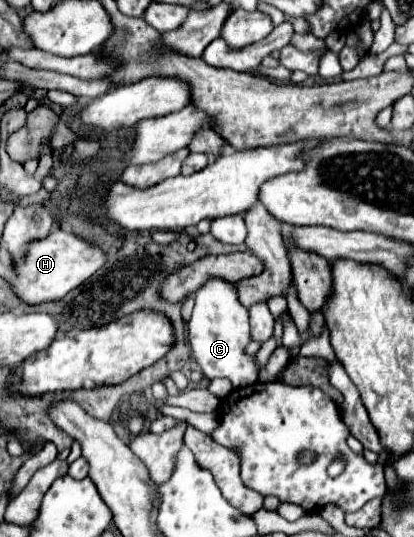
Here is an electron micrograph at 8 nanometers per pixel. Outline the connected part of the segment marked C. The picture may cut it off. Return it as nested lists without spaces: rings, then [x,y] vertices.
[[[223,278],[207,280],[195,292],[195,308],[187,326],[189,326],[189,342],[193,358],[199,362],[203,374],[209,380],[229,378],[235,388],[243,388],[247,384],[257,382],[259,366],[253,358],[245,356],[245,346],[251,342],[249,312],[243,304],[239,304],[239,296],[231,282]]]

